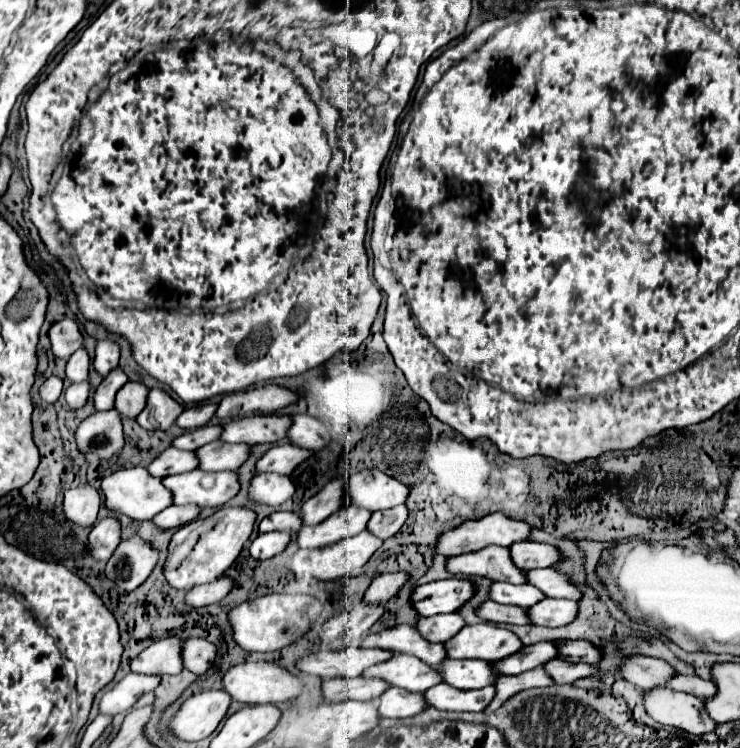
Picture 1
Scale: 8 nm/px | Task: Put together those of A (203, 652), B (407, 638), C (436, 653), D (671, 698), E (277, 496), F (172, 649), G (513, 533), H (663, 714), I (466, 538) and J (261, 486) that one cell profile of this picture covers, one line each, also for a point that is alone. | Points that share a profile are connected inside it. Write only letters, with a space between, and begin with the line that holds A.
A
B C
D H
E J
F
G I

